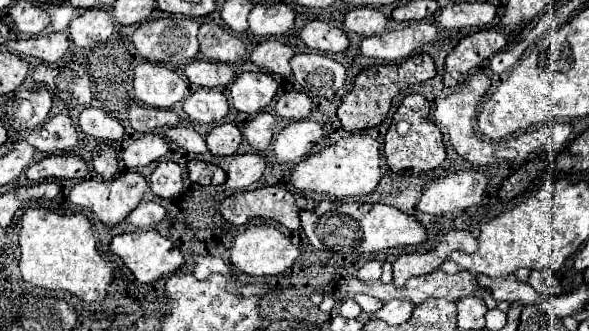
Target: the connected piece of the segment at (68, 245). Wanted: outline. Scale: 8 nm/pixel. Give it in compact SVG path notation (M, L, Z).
M28 209L22 215L22 239L34 243L32 247L22 247L20 267L24 269L24 279L34 283L34 273L38 273L38 287L64 289L76 297L94 303L106 297L106 287L114 279L112 265L98 253L96 239L92 233L92 223L86 215L58 215L48 209Z

